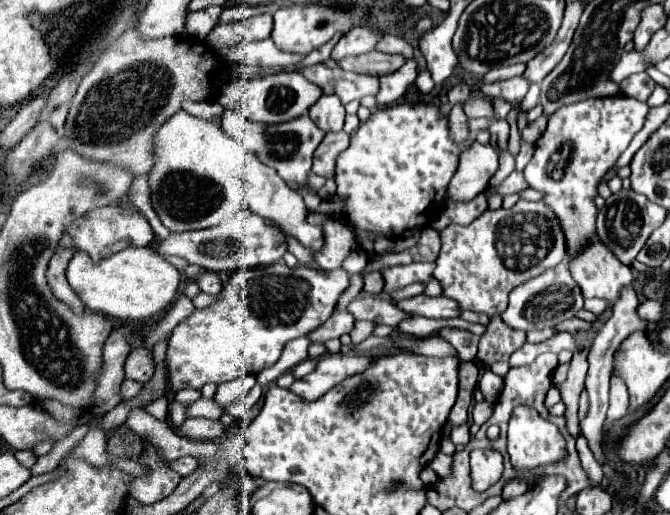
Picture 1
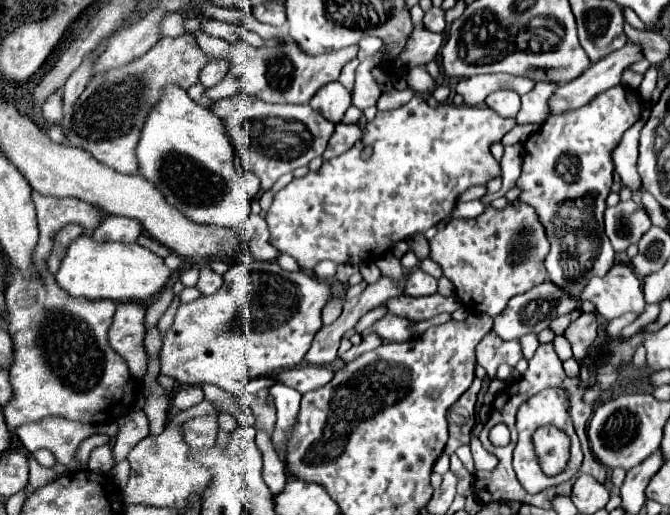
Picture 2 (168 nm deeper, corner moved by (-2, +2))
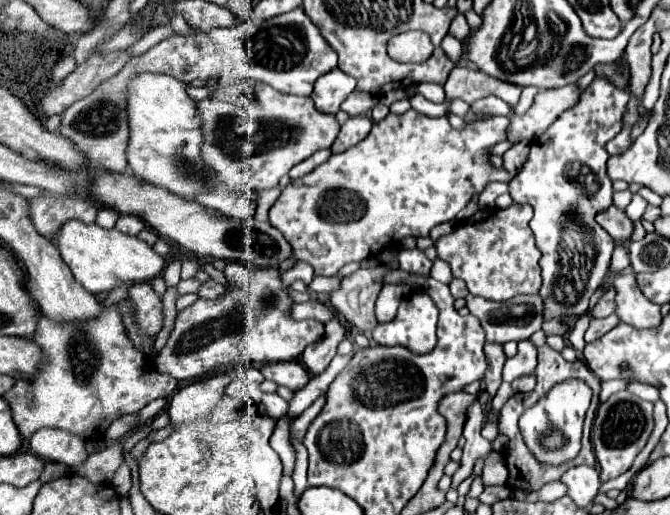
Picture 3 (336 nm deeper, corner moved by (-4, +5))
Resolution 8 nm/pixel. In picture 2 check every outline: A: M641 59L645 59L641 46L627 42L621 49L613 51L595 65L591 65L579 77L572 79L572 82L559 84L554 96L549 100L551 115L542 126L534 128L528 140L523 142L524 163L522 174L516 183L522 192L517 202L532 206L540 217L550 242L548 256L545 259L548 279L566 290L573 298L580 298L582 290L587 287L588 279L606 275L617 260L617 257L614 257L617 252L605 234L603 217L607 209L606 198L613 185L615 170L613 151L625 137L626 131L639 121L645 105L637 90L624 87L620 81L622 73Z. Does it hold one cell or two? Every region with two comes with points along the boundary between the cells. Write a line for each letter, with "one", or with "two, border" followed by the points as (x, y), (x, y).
A: two, border (620, 85), (616, 84), (607, 88), (582, 106), (551, 114)

